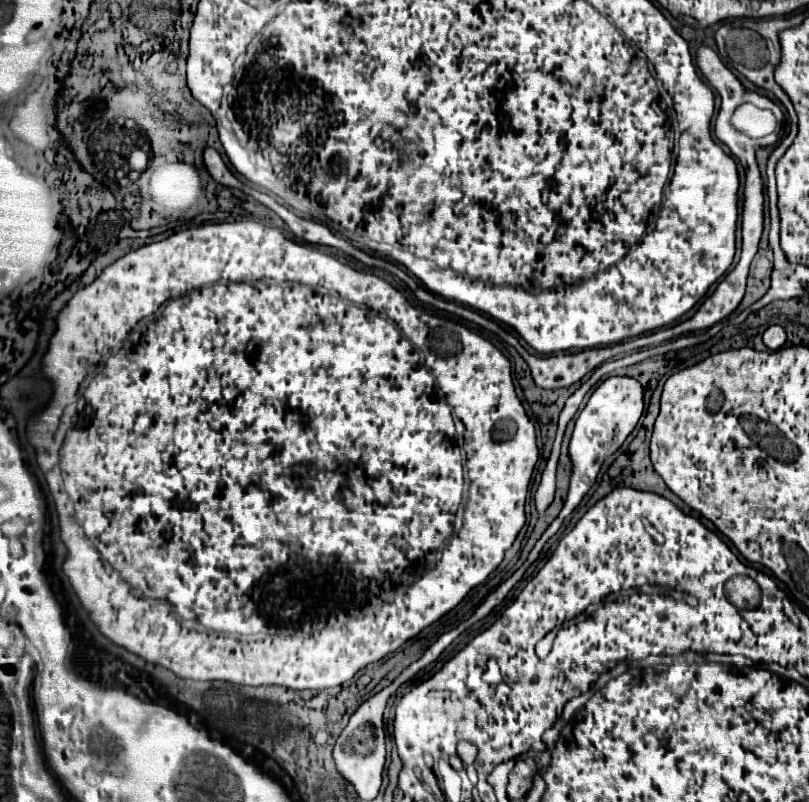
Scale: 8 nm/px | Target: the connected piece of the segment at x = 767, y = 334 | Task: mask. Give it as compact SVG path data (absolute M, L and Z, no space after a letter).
M770 325L770 327L764 331L762 341L764 341L764 345L766 345L770 351L778 351L778 349L784 347L784 343L786 343L786 331L784 331L780 325Z

